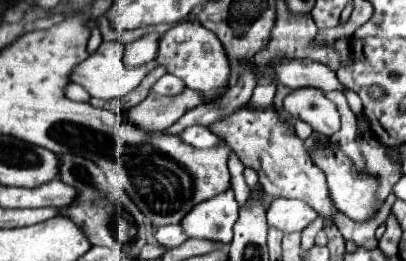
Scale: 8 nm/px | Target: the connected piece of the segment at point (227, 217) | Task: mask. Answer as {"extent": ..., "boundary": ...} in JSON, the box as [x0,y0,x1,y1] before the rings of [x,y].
{"extent":[183,189,239,245],"boundary":[[[229,189],[227,193],[195,205],[183,221],[183,231],[189,237],[203,237],[229,245],[229,241],[233,239],[233,225],[237,217],[239,205],[235,201],[233,189]]]}

